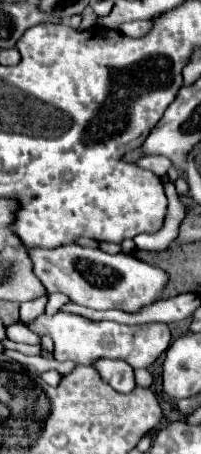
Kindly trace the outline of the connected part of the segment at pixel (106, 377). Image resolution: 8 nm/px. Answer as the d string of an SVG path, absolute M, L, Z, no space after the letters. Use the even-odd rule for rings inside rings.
M103 359L103 361L97 361L93 367L99 369L103 381L107 381L119 393L129 393L135 387L133 367L129 363L125 363L125 361Z

